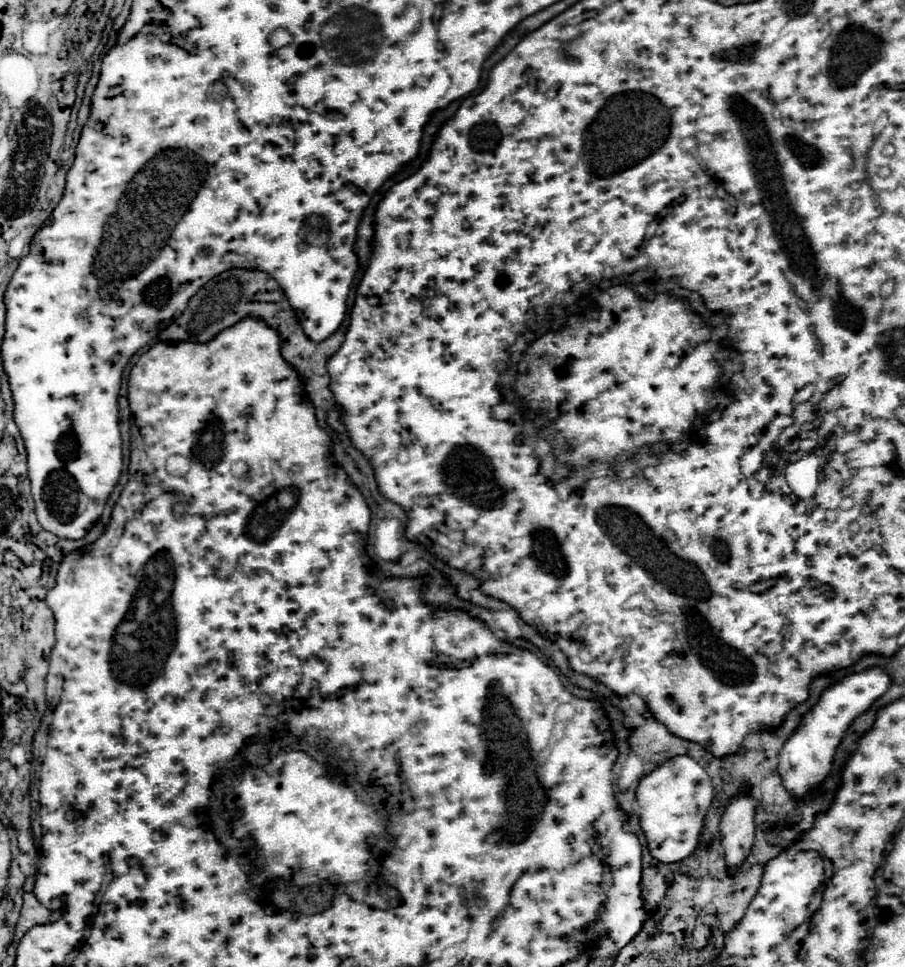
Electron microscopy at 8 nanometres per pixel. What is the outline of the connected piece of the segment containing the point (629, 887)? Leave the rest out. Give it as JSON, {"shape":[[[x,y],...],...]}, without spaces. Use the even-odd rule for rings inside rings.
{"shape":[[[632,857],[632,861],[622,861],[618,865],[612,863],[608,867],[612,867],[612,869],[610,869],[610,881],[604,887],[604,891],[606,891],[606,911],[602,913],[602,921],[604,921],[604,929],[608,929],[608,937],[616,945],[626,945],[626,943],[630,943],[640,933],[644,921],[648,919],[648,913],[644,909],[642,889],[640,889],[642,865],[638,869],[638,865],[634,863],[634,857]]]}

